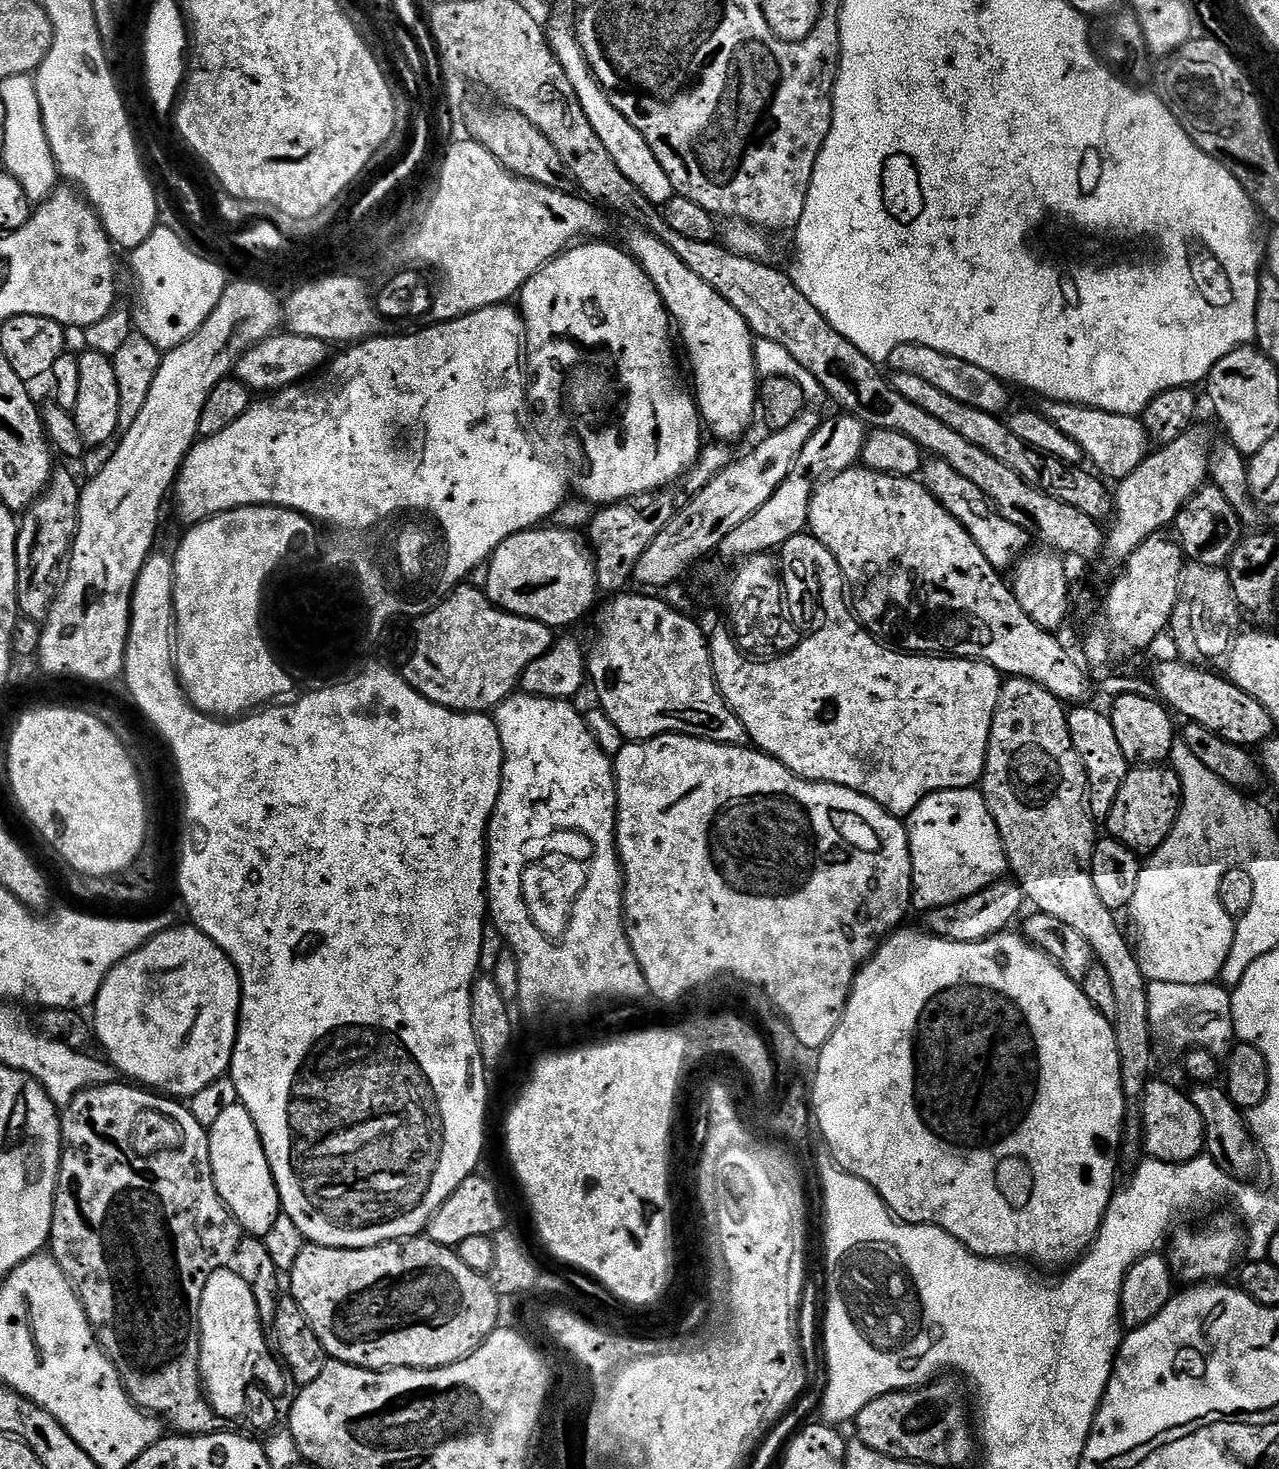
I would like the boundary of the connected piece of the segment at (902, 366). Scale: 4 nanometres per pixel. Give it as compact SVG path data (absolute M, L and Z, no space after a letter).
M903 344L888 355L887 363L893 364L891 367L897 372L908 372L924 379L930 386L937 387L943 394L956 399L958 403L980 408L984 412L999 413L999 408L1008 400L1007 394L1004 393L1005 385L990 374L986 374L986 370L978 370L978 366L970 366L958 358L938 354L938 350L930 350L930 346Z

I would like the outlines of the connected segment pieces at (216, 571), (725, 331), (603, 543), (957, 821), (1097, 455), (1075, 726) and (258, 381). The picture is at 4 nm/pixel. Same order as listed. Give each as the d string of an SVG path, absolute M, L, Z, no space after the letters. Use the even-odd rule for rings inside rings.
M253 506L250 508L235 508L229 512L219 512L216 516L209 516L198 524L191 525L188 533L180 540L180 545L174 551L172 561L172 607L174 609L174 672L178 677L181 688L189 704L193 704L199 712L213 718L239 718L261 706L275 706L287 704L293 699L290 685L284 674L277 669L278 662L269 660L264 648L260 648L260 640L256 637L256 592L260 592L260 580L264 580L264 572L278 562L281 554L290 552L290 535L304 532L302 521L298 514L290 508L273 508L271 506Z
M632 230L628 236L627 251L633 260L637 261L655 286L656 292L662 298L665 308L673 325L680 327L680 336L684 339L684 348L688 351L688 360L692 363L692 384L696 410L705 429L713 432L715 439L720 442L734 442L747 428L753 427L752 415L754 414L754 402L756 401L756 389L758 387L758 373L756 370L756 357L754 355L754 333L748 326L748 321L742 318L742 314L722 294L710 287L670 246L666 246L652 232Z
M661 490L639 497L638 504L648 508L648 512L639 512L635 503L621 502L601 507L587 525L587 539L592 539L591 547L594 549L594 567L596 570L596 582L601 593L616 594L633 579L638 558L646 554L650 542L662 534L662 530L672 521L672 515L678 511L676 496L672 490ZM596 547L596 552L595 548Z
M975 787L951 788L945 792L930 794L906 817L906 827L912 863L911 907L917 908L917 913L923 914L932 908L958 902L970 894L978 894L978 890L996 883L1005 875L1006 857L1000 831L984 804L983 791Z
M1048 402L1043 405L1042 414L1045 416L1053 426L1058 429L1060 433L1066 438L1074 441L1081 450L1083 459L1089 460L1093 464L1091 467L1095 469L1101 477L1107 478L1112 482L1119 482L1125 476L1137 471L1141 462L1143 462L1146 455L1146 442L1148 443L1148 436L1144 430L1144 425L1136 416L1123 416L1122 414L1114 414L1113 412L1103 412L1097 408L1084 408L1081 404L1058 404L1055 402Z
M1076 706L1067 713L1068 736L1072 739L1072 748L1084 768L1084 779L1086 781L1086 800L1100 818L1107 817L1108 811L1112 809L1114 798L1122 786L1125 776L1130 771L1130 765L1125 760L1122 750L1118 746L1118 738L1114 738L1111 719L1092 708Z
M285 331L284 336L280 335L267 336L236 362L235 379L240 380L253 393L271 394L281 388L289 388L291 384L298 384L317 370L323 369L329 359L329 345L323 340L296 336L290 331Z

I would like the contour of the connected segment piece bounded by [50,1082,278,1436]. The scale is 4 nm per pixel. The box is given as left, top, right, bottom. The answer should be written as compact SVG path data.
M117 1082L115 1084L100 1084L96 1088L88 1088L84 1092L78 1093L78 1095L70 1101L69 1104L63 1105L62 1111L59 1113L60 1118L60 1143L62 1145L60 1149L60 1171L56 1178L56 1195L52 1201L52 1234L50 1237L50 1255L53 1260L56 1261L56 1265L62 1270L62 1274L70 1282L70 1286L76 1291L76 1296L80 1299L80 1304L84 1307L84 1313L88 1316L88 1323L91 1325L92 1331L96 1337L97 1345L102 1349L103 1355L107 1356L111 1360L112 1364L116 1368L116 1372L120 1375L120 1381L124 1384L124 1391L128 1393L128 1397L132 1400L133 1404L137 1408L143 1410L148 1414L155 1414L161 1421L173 1424L177 1433L186 1436L208 1436L212 1432L221 1431L222 1421L220 1417L212 1413L211 1408L208 1407L207 1399L202 1391L202 1385L200 1383L200 1341L198 1339L198 1329L196 1327L196 1307L200 1305L200 1291L204 1289L204 1280L212 1272L217 1272L219 1268L222 1270L230 1270L234 1274L238 1274L244 1281L252 1287L252 1293L254 1298L258 1302L258 1310L260 1311L261 1324L268 1326L271 1325L273 1318L276 1317L276 1305L278 1303L278 1295L276 1296L276 1277L278 1277L278 1271L271 1261L270 1254L264 1248L263 1239L255 1236L248 1235L244 1231L244 1227L238 1223L232 1213L229 1212L226 1205L220 1201L220 1197L216 1194L216 1187L212 1181L212 1174L208 1170L208 1161L206 1159L206 1128L205 1125L200 1124L192 1117L191 1111L187 1107L184 1108L179 1099L169 1098L163 1094L157 1094L151 1090L145 1090L140 1086L133 1086L128 1082Z

